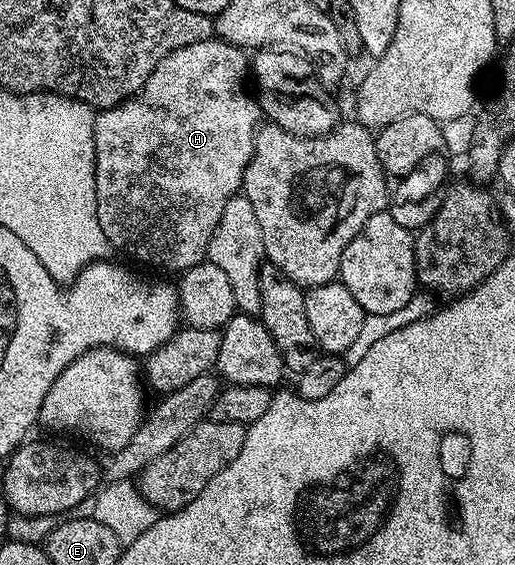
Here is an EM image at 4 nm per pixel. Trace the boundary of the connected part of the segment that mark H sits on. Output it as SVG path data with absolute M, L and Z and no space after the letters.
M216 36L207 40L199 40L199 44L187 44L187 48L177 48L159 62L155 72L147 76L147 84L127 101L113 106L110 110L102 110L93 120L93 143L95 144L95 192L97 193L97 215L99 228L103 228L103 236L107 236L110 247L114 251L122 250L130 254L137 262L146 262L149 266L158 266L161 270L177 270L184 272L192 266L206 261L209 252L209 241L219 224L219 216L223 216L223 208L227 208L227 200L238 197L245 180L245 169L253 155L253 145L257 139L259 123L263 115L257 105L256 97L245 91L245 78L251 74L251 58L242 47L232 46Z

